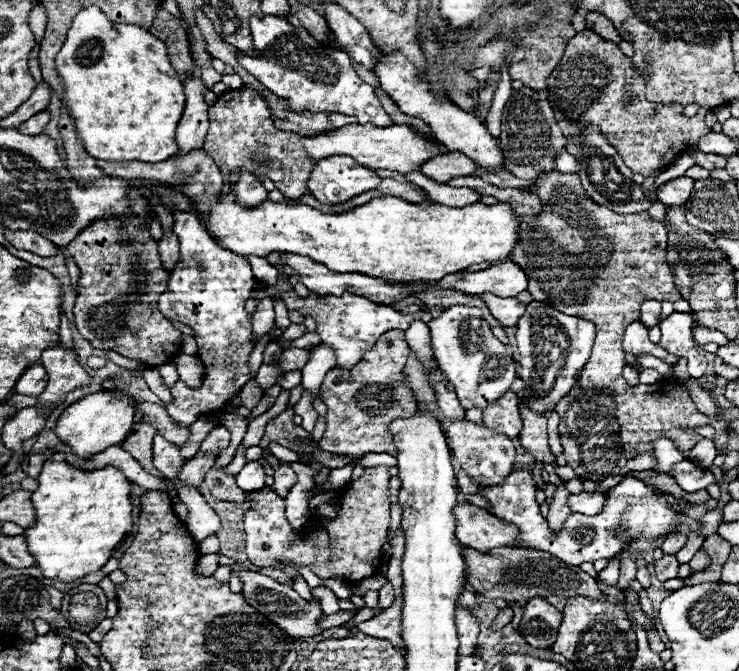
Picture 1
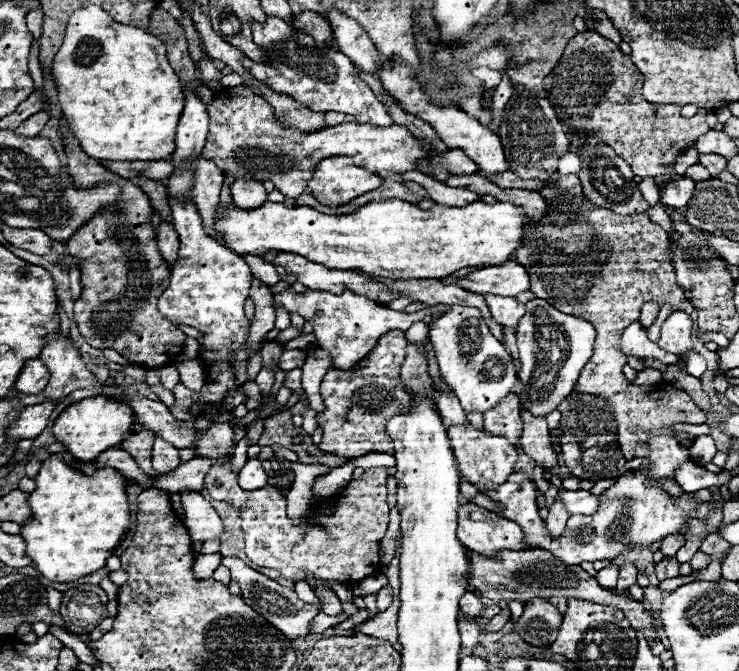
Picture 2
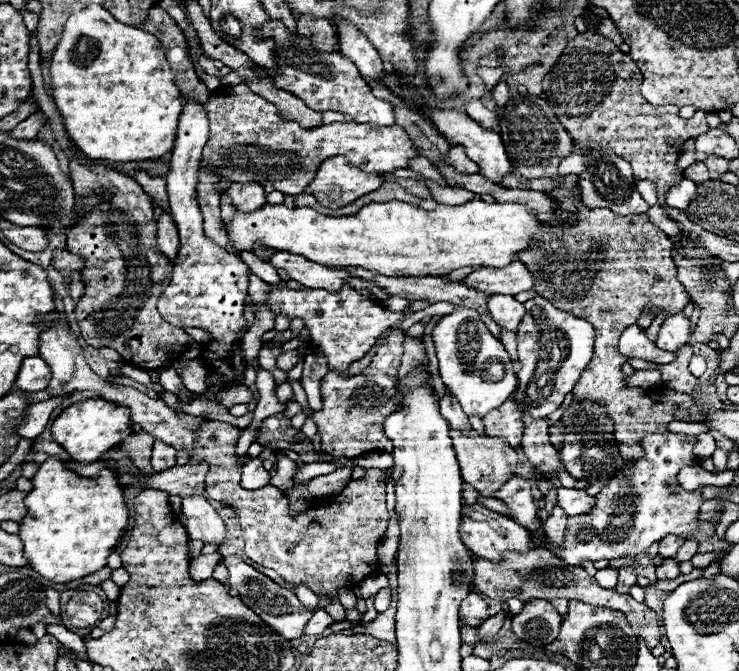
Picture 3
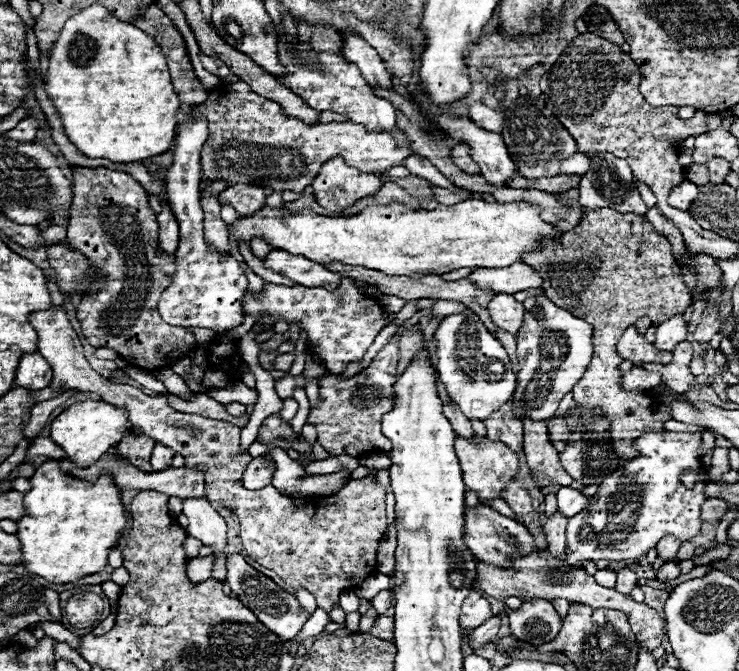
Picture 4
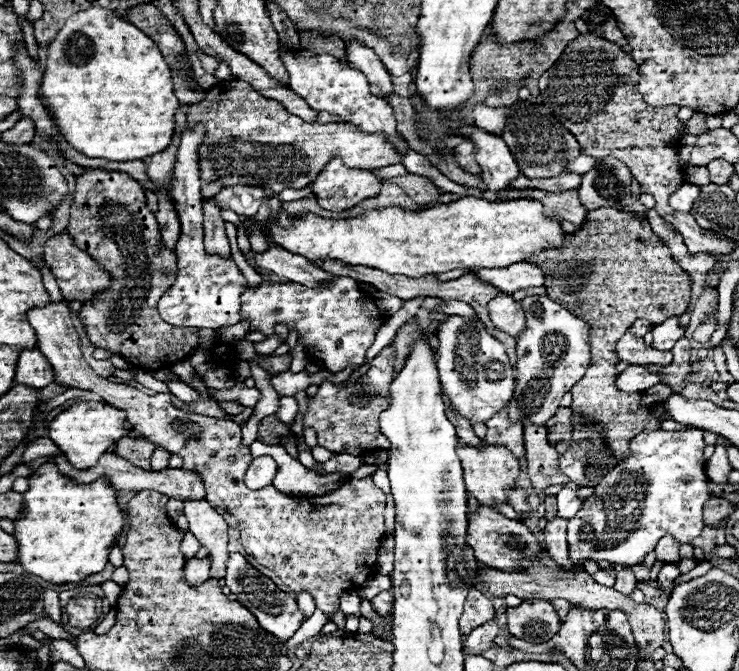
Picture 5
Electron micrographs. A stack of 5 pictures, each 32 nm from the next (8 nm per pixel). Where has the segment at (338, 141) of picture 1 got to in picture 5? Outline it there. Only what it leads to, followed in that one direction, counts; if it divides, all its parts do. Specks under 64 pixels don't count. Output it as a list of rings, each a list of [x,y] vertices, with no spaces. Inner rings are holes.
[[[222,80],[210,90],[206,90],[204,100],[190,104],[186,112],[186,124],[188,128],[202,124],[206,128],[206,136],[198,148],[200,156],[200,180],[204,184],[218,182],[224,188],[226,186],[236,186],[236,184],[246,184],[246,186],[256,186],[272,192],[282,192],[284,188],[304,188],[310,182],[316,180],[316,176],[322,172],[322,168],[332,160],[340,158],[346,166],[350,168],[362,168],[362,170],[374,170],[374,168],[384,168],[390,164],[400,164],[400,156],[392,148],[386,136],[380,134],[364,134],[352,124],[340,124],[340,122],[328,122],[328,124],[318,124],[318,122],[304,122],[298,116],[292,116],[286,112],[286,108],[276,102],[276,100],[266,100],[266,96],[260,96],[248,82],[244,80]],[[278,146],[292,146],[294,150],[300,152],[276,152]]]

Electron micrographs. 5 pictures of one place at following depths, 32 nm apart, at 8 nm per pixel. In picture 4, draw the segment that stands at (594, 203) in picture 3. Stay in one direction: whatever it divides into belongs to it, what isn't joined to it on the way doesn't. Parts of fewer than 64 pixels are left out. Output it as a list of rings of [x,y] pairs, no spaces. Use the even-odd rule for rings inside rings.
[[[606,154],[606,156],[590,156],[592,158],[592,166],[586,174],[582,174],[582,180],[580,180],[580,204],[588,210],[592,208],[614,208],[622,214],[628,214],[628,212],[634,212],[634,214],[646,214],[646,204],[640,200],[640,194],[634,192],[632,188],[632,170],[628,168],[628,164],[612,154]]]

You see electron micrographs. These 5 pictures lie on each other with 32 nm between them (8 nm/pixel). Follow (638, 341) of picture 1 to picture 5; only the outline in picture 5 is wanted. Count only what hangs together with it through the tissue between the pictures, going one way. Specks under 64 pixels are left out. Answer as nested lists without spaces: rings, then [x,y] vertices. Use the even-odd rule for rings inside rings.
[[[630,330],[616,344],[616,354],[620,360],[626,360],[626,362],[636,364],[636,366],[648,366],[648,364],[668,366],[672,362],[672,352],[654,350],[652,346],[644,344],[642,338],[632,336]]]

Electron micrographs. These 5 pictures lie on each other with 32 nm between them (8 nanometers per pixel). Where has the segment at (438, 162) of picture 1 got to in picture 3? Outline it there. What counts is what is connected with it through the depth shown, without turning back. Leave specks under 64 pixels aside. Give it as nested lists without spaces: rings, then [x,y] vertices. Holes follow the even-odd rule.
[[[454,146],[454,148],[450,148],[446,160],[448,160],[458,172],[462,172],[462,174],[478,174],[478,172],[480,172],[478,164],[474,164],[474,162],[466,156],[464,146]]]

